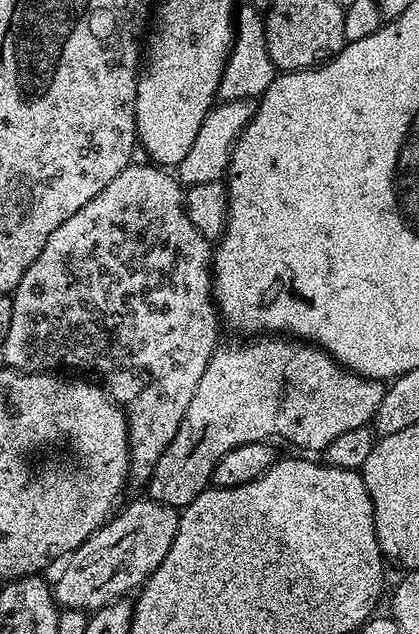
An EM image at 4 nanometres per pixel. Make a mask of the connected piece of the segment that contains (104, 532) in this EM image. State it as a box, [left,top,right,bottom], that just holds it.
[51,496,180,612]

